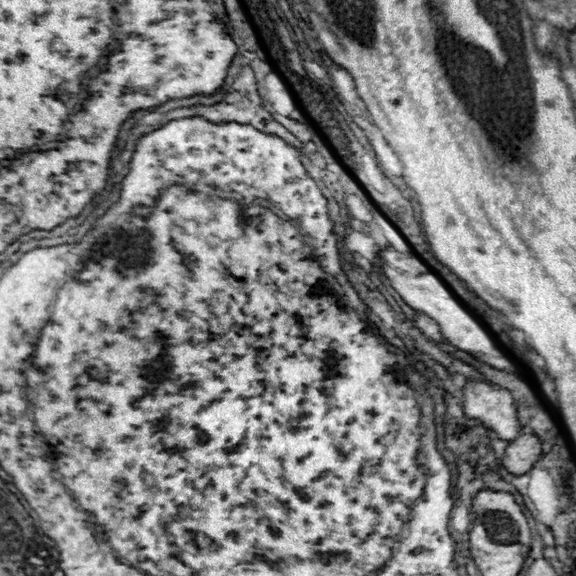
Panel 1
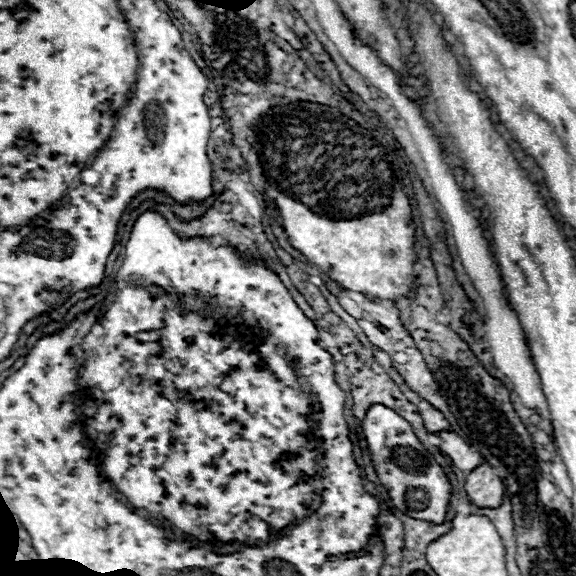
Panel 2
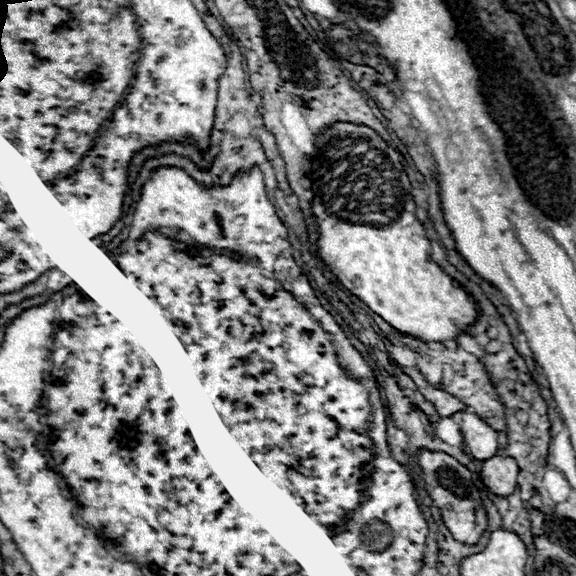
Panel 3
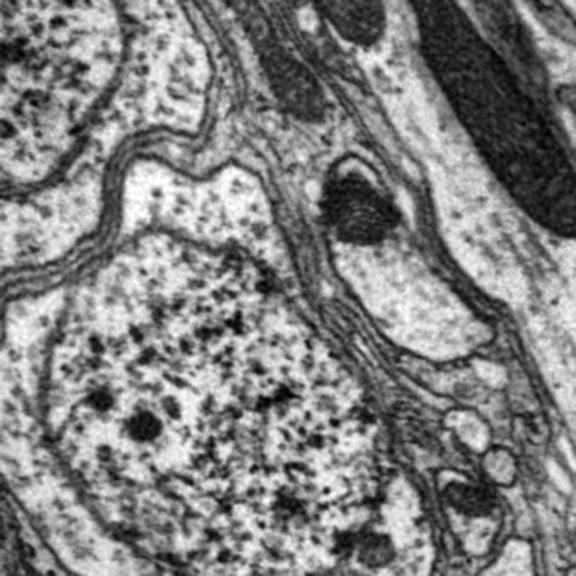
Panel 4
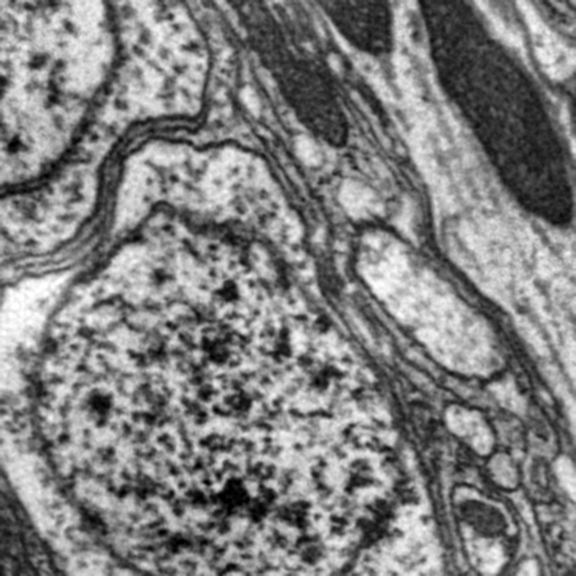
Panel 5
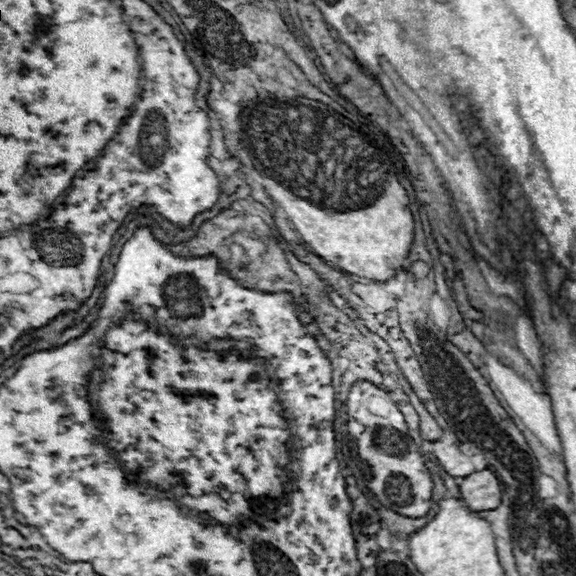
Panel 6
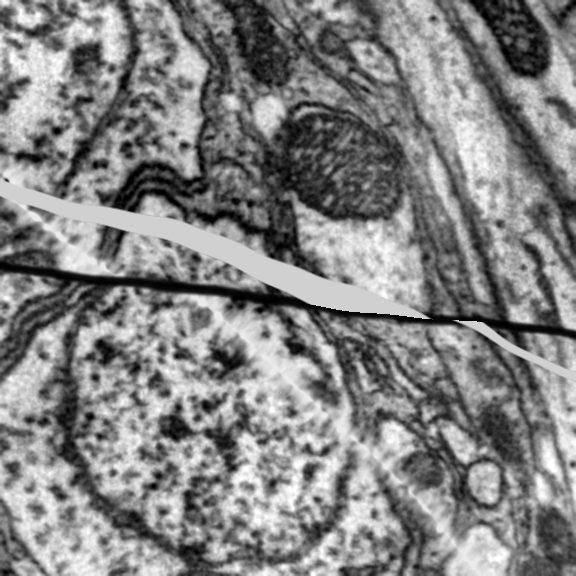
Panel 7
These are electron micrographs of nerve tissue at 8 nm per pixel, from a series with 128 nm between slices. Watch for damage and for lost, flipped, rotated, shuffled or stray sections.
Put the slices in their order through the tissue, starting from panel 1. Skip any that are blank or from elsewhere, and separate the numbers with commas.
1, 5, 4, 3, 7, 2, 6

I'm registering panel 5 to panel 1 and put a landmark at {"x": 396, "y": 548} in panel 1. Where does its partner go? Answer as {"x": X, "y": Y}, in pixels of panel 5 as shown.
{"x": 391, "y": 542}

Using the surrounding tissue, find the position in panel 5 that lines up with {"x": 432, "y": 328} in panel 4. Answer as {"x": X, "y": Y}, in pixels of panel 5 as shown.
{"x": 433, "y": 326}

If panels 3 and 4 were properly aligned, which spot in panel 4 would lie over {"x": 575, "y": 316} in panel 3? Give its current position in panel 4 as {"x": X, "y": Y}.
{"x": 569, "y": 317}

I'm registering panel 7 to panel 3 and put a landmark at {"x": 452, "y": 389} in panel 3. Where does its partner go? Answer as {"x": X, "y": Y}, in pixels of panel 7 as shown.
{"x": 435, "y": 383}

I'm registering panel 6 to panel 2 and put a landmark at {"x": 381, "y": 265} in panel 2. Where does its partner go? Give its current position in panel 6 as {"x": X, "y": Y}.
{"x": 394, "y": 269}

